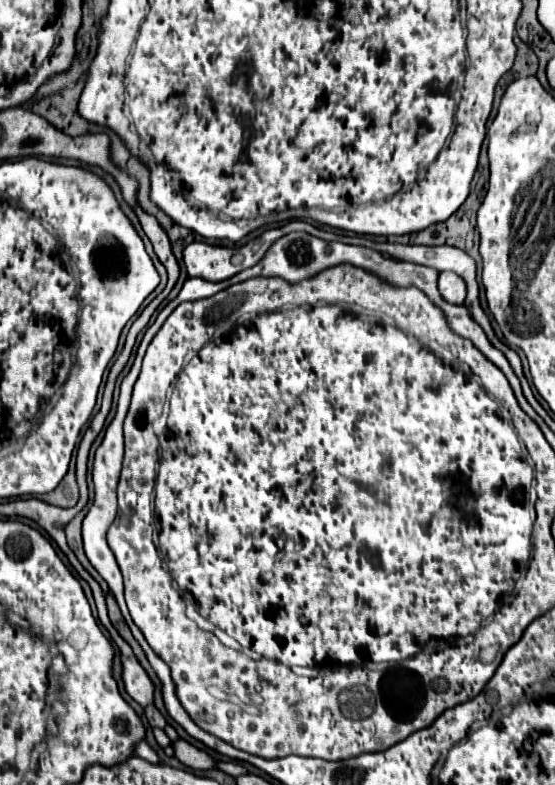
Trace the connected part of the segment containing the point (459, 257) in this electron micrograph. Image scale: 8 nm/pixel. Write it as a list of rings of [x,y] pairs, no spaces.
[[[375,243],[375,245],[373,245],[373,249],[375,249],[375,251],[379,251],[379,253],[385,253],[385,255],[391,255],[391,257],[399,257],[399,259],[409,261],[409,263],[435,267],[435,269],[439,269],[439,271],[455,271],[457,275],[461,275],[461,277],[465,279],[465,283],[467,283],[467,299],[465,299],[465,307],[471,311],[473,319],[483,327],[483,331],[485,331],[485,335],[489,337],[489,341],[491,341],[497,349],[501,349],[501,351],[505,353],[505,357],[509,359],[511,367],[515,369],[515,375],[519,377],[519,381],[523,381],[523,379],[525,379],[523,369],[521,369],[521,359],[519,359],[519,355],[517,355],[513,349],[509,349],[503,341],[499,341],[499,339],[495,337],[493,327],[491,327],[491,323],[489,323],[489,317],[485,315],[485,311],[483,311],[483,309],[481,309],[481,305],[479,305],[477,267],[475,267],[475,261],[473,261],[465,251],[461,251],[461,249],[457,249],[457,247],[449,247],[449,245],[441,245],[441,247],[423,247],[423,245],[401,245],[401,243]]]

